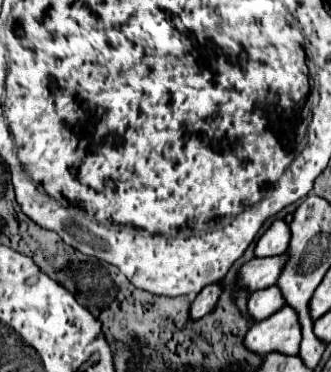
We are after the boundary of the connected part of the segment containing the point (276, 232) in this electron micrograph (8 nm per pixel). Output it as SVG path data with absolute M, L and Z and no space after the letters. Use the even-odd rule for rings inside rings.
M283 219L273 221L273 225L259 237L255 245L255 257L273 257L273 255L283 255L289 247L289 225Z

